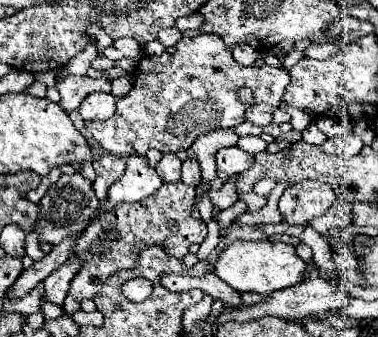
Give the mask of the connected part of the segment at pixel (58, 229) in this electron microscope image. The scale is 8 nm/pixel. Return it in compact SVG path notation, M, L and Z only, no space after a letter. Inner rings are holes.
M73 173L73 175L61 175L61 179L39 201L39 207L41 207L41 213L39 213L37 231L41 235L41 243L57 245L67 235L85 229L87 219L99 207L99 199L95 197L93 183L89 179L85 179L81 173Z

